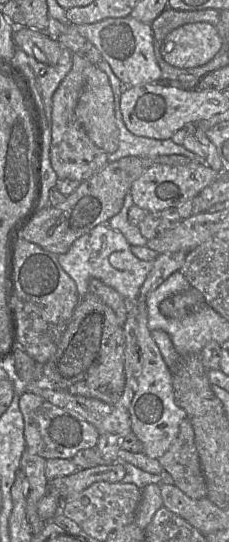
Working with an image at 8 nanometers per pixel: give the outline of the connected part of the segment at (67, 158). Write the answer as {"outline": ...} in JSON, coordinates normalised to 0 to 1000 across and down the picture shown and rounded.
{"outline":[[[341,100],[310,101],[314,127],[262,153],[227,188],[223,304],[253,330],[362,336],[472,303],[472,282],[424,271],[341,223],[328,201],[376,149],[376,125],[402,116]]]}

